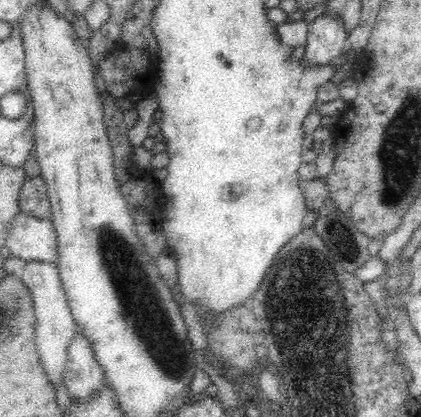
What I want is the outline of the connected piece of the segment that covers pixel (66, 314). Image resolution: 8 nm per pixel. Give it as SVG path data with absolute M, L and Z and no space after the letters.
M28 261L21 277L24 286L32 293L34 301L35 317L35 342L39 354L39 362L45 370L52 386L59 387L63 380L67 350L75 338L74 317L66 299L66 292L62 287L62 280L58 275L58 266L55 263L42 263L40 261Z

